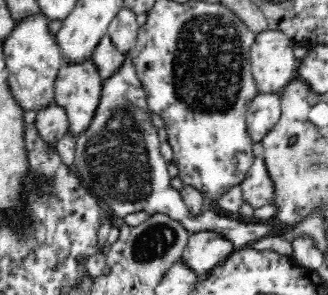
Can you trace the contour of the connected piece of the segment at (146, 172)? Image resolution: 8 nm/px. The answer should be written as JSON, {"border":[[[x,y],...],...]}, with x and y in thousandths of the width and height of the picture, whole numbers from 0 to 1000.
{"border":[[[402,173],[378,180],[366,224],[326,268],[314,271],[302,349],[290,383],[274,403],[268,427],[238,458],[232,512],[223,553],[229,586],[241,593],[250,624],[274,654],[308,671],[345,715],[348,732],[381,739],[393,722],[442,715],[454,729],[503,722],[527,742],[543,742],[564,766],[576,800],[607,783],[655,783],[716,820],[716,844],[753,837],[765,817],[784,817],[814,797],[832,797],[851,763],[838,753],[796,753],[780,742],[738,742],[729,732],[689,722],[655,722],[646,708],[625,705],[607,729],[588,729],[573,712],[549,647],[521,634],[521,590],[512,556],[497,542],[485,488],[491,478],[479,461],[479,431],[460,410],[460,373],[448,349],[448,319],[436,302],[430,271],[421,264],[412,217],[405,214]]]}

